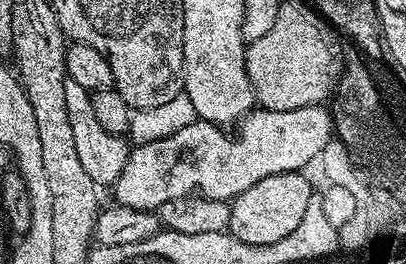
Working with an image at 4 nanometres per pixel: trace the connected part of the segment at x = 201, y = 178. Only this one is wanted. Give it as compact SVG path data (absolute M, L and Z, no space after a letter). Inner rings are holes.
M322 104L293 109L292 112L255 108L242 119L237 130L238 138L229 138L226 135L229 133L224 132L223 127L212 122L196 120L188 124L188 128L180 128L180 132L176 132L171 138L152 140L152 144L134 146L120 176L114 181L113 201L130 210L157 211L158 207L166 202L177 202L180 198L194 195L212 202L233 200L240 192L252 188L252 184L264 180L264 176L276 176L280 172L293 170L305 171L305 166L319 157L332 138L332 114Z

